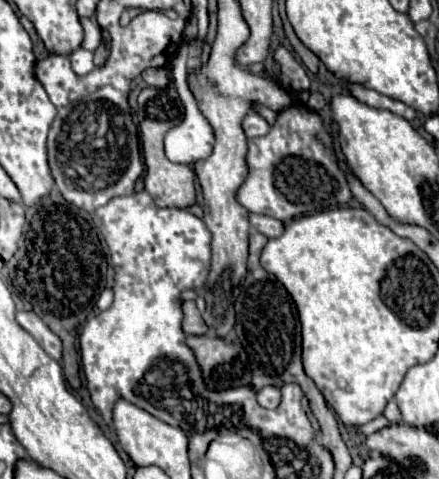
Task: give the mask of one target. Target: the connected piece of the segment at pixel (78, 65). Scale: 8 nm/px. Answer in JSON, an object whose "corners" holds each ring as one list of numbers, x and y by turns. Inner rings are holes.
{"corners":[[78,47,74,49,70,55,70,61,72,61,72,69,76,75,88,75,92,69,94,69,94,63,92,63,92,53]]}

